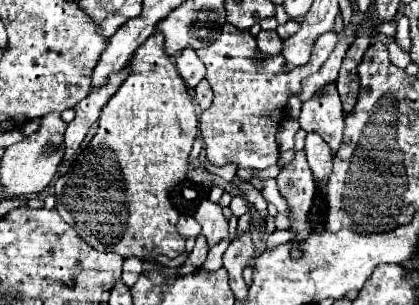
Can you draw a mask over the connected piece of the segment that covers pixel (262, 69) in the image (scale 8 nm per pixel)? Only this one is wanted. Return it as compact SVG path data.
M231 24L223 26L217 40L197 50L207 66L207 80L213 88L213 104L199 118L199 132L205 144L207 160L215 166L235 164L237 168L269 168L279 160L275 134L279 132L289 96L299 96L303 80L321 70L337 44L337 32L321 34L311 48L311 58L303 66L287 70L283 54L263 56L249 30L239 30Z

